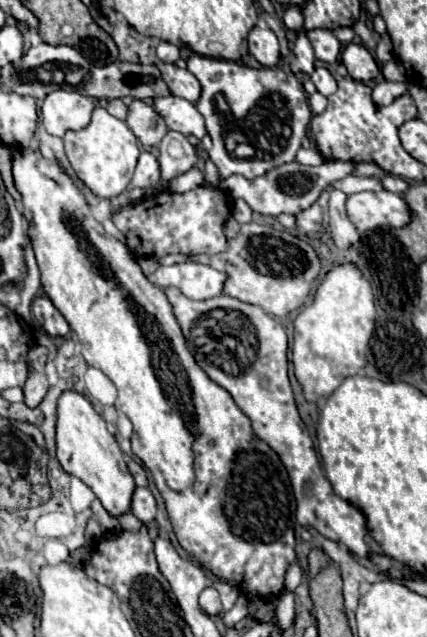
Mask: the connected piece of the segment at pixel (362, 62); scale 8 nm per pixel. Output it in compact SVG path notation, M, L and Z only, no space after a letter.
M348 43L342 51L342 63L346 65L350 77L356 81L368 83L368 81L380 81L382 79L382 73L380 73L376 59L372 57L372 53L364 45Z

